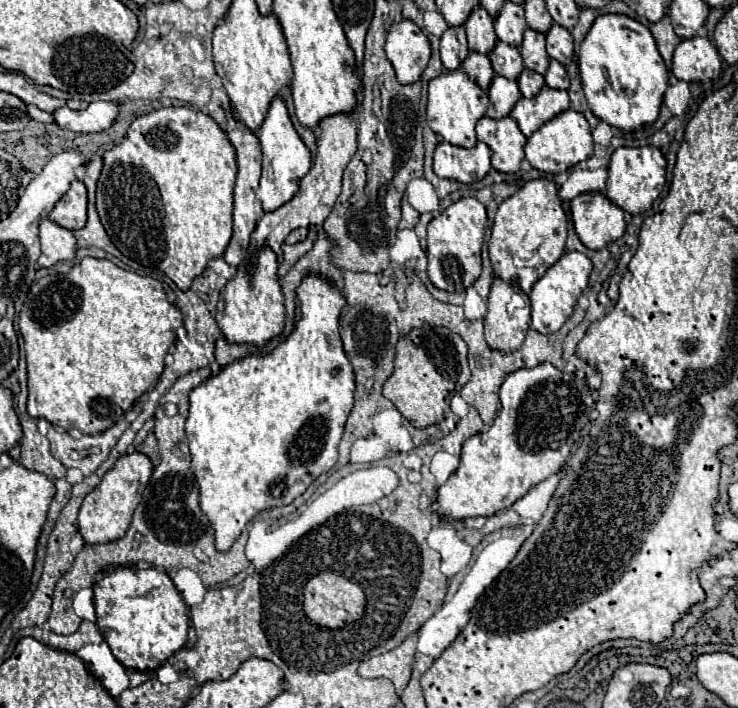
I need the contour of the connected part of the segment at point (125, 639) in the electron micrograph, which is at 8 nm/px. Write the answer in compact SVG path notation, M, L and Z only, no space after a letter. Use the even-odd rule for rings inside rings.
M117 567L103 573L93 585L93 591L97 627L123 667L151 673L185 647L189 633L187 605L165 571L153 567L137 573L129 567Z

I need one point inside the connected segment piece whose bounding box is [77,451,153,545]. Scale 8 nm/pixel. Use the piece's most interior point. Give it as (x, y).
(105, 514)

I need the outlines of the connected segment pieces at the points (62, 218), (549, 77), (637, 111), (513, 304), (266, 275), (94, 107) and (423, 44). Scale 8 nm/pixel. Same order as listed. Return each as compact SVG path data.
M81 181L71 183L71 189L57 201L53 211L49 213L49 219L53 219L53 223L57 223L69 231L77 231L77 229L85 227L85 223L87 223L87 189Z
M555 59L549 63L549 69L545 73L545 83L551 87L551 89L569 89L569 77L567 77L567 71L561 63L557 63Z
M601 15L579 49L583 93L593 115L621 131L651 127L657 121L667 89L667 67L645 25L625 15Z
M493 279L491 293L487 299L487 317L485 317L485 339L487 345L501 353L517 351L523 345L525 333L530 328L531 307L528 296L513 285L507 285L501 279Z
M269 247L257 253L255 267L247 267L247 269L239 267L233 281L229 281L221 293L215 319L221 333L225 335L225 341L237 345L263 347L283 331L285 327L283 293L277 279L277 257Z
M93 101L83 111L71 111L69 107L61 107L53 115L55 115L57 125L63 129L81 131L81 133L97 133L113 125L113 121L119 115L119 109L121 109L119 101Z
M403 19L391 27L385 53L395 69L397 81L409 85L421 79L429 63L431 45L427 35L413 21Z

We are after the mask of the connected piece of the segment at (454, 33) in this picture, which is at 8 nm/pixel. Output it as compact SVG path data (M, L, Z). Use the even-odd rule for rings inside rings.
M449 27L441 37L441 61L447 71L455 71L461 67L463 59L469 55L465 29Z

